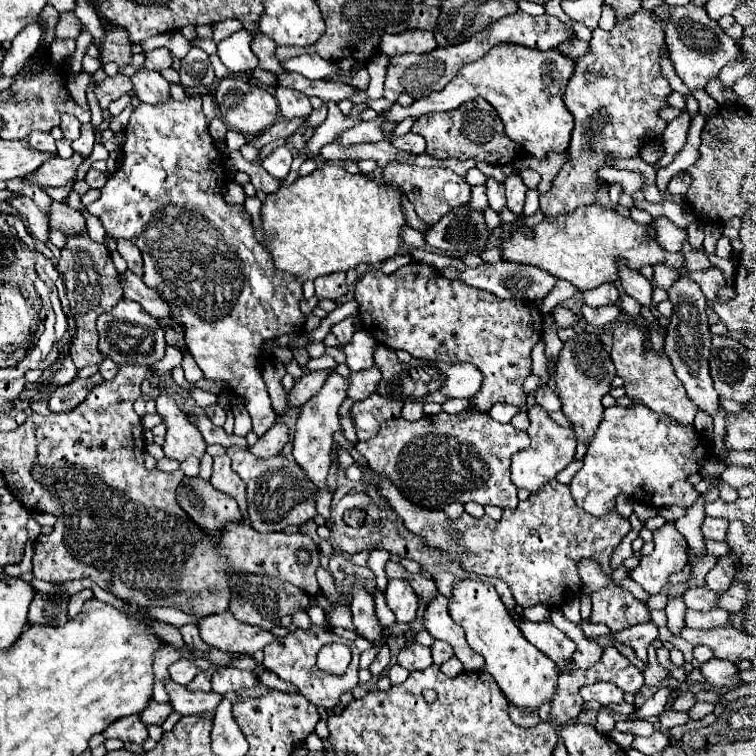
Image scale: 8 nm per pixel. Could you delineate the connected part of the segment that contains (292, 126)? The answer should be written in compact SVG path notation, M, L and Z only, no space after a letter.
M304 118L304 120L280 120L280 122L276 122L274 126L270 126L268 130L264 130L264 132L252 142L252 146L254 146L254 148L260 148L260 146L264 146L264 144L276 140L276 138L288 138L288 136L292 136L304 122L306 122L306 118Z

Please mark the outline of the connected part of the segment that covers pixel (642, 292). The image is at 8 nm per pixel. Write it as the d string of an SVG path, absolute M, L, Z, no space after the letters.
M620 262L620 280L622 280L622 288L626 294L630 294L632 298L636 298L642 306L646 308L656 308L654 300L652 300L652 284L640 274L640 272L634 272L634 270L628 270L624 268L624 264Z

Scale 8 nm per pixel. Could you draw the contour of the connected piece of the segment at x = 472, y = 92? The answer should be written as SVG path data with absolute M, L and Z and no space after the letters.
M498 44L484 56L464 68L460 68L458 76L448 84L448 88L440 92L430 92L430 96L414 100L410 106L392 104L388 110L378 112L374 120L362 120L360 124L342 132L336 140L340 144L360 144L360 142L380 142L384 138L382 124L384 122L402 122L404 118L420 118L430 112L446 112L458 108L462 102L472 100L476 96L486 98L496 112L500 114L506 136L520 144L520 148L532 156L542 160L550 152L564 154L570 146L570 134L574 128L572 114L566 110L562 96L566 90L566 82L574 72L574 62L564 58L558 50L532 50L514 44Z

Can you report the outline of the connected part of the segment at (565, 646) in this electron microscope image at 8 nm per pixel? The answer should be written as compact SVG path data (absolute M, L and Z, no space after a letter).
M524 620L520 630L528 642L532 642L538 650L542 650L562 670L568 670L572 666L572 656L574 656L576 644L562 630L558 630L552 622L536 624L536 622Z

